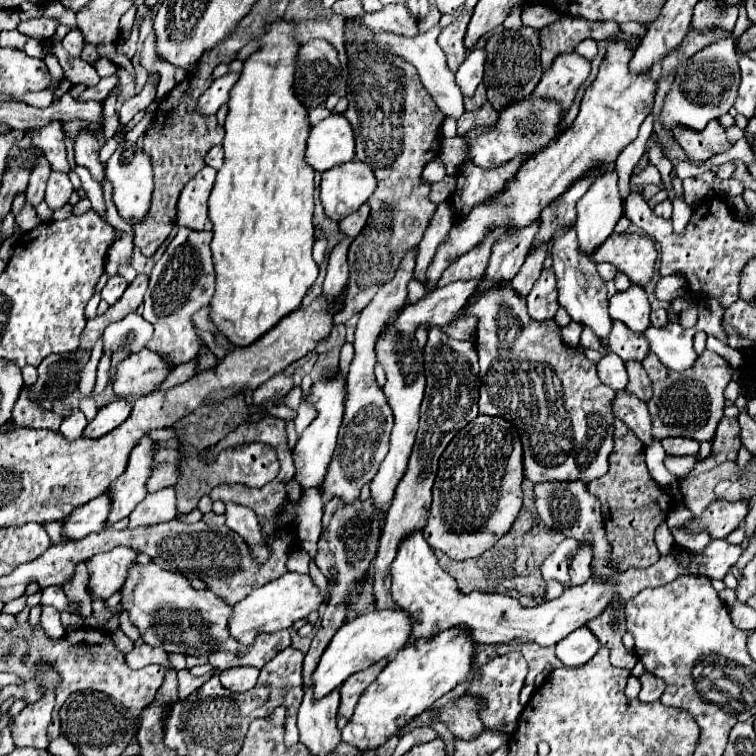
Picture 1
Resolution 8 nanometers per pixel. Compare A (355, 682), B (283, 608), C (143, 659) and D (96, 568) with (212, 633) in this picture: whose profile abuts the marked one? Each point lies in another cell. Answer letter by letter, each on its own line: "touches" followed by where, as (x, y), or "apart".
A: apart
B: touches (255, 635)
C: touches (157, 646)
D: touches (127, 575)

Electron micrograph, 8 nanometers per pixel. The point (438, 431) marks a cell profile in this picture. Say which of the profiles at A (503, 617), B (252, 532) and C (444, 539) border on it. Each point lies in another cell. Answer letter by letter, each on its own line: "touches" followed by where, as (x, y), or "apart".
A: touches (392, 562)
B: apart
C: touches (437, 468)

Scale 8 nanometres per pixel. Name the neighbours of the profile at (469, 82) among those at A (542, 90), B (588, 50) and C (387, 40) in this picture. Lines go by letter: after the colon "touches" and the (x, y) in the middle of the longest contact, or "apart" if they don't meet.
A: apart
B: apart
C: touches (457, 85)

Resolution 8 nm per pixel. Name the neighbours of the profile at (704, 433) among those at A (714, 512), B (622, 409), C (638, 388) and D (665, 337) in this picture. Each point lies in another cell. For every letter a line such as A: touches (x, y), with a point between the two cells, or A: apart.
A: apart
B: touches (650, 419)
C: touches (649, 378)
D: touches (670, 367)

